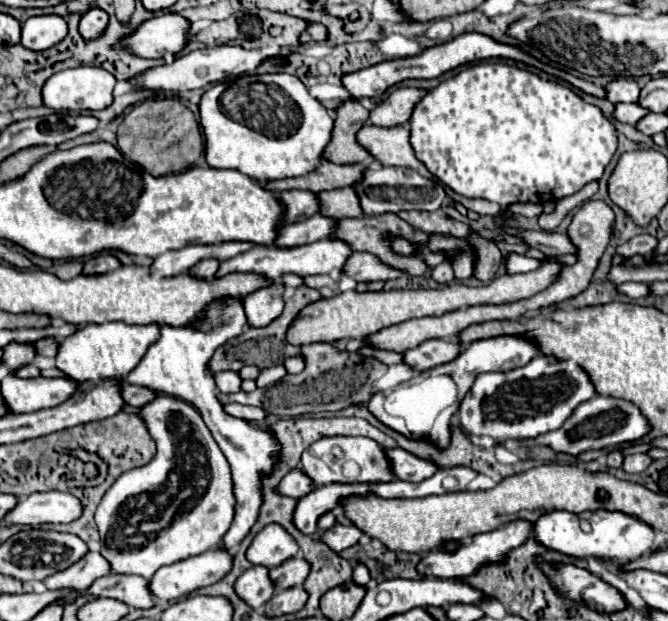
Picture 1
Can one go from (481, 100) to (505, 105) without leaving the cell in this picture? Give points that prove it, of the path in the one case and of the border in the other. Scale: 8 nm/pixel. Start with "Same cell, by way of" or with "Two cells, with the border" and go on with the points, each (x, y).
Same cell, by way of (478, 103)

